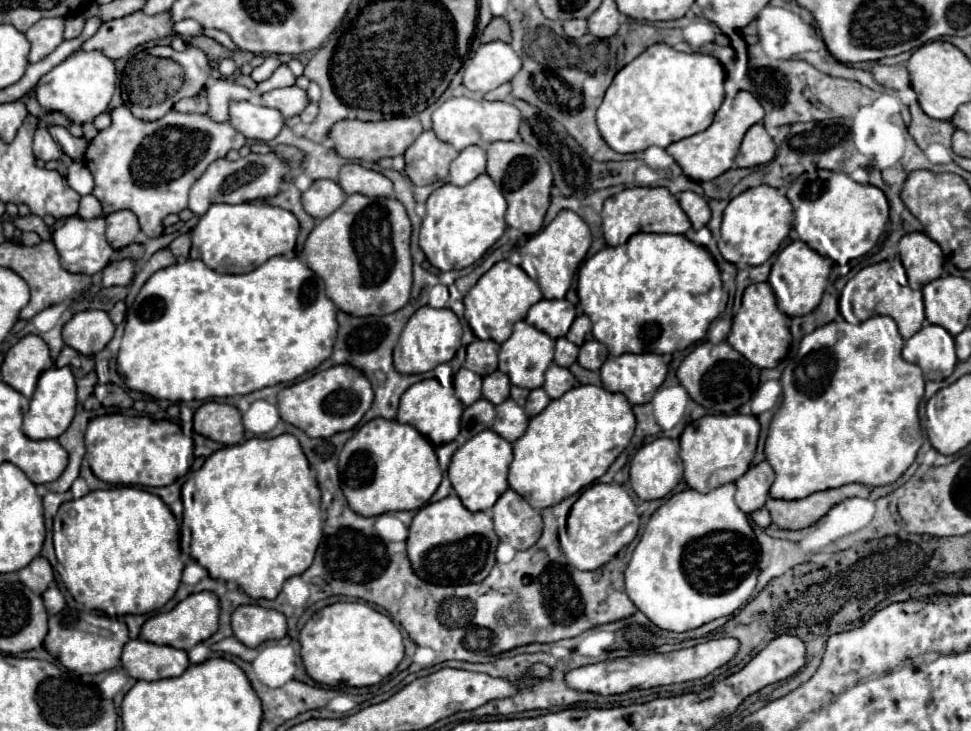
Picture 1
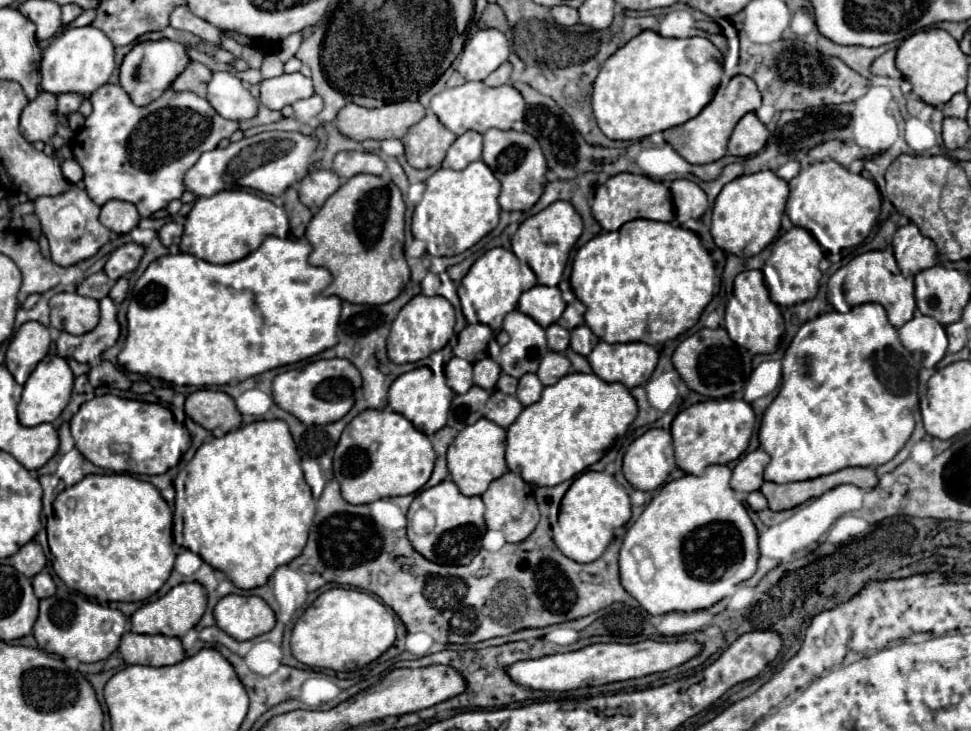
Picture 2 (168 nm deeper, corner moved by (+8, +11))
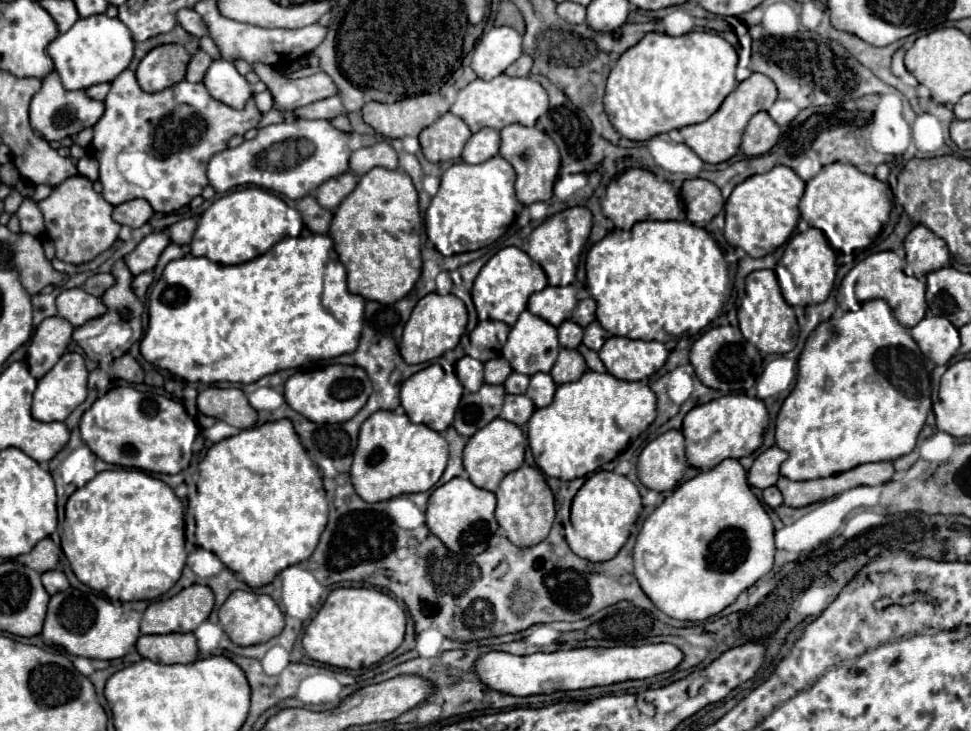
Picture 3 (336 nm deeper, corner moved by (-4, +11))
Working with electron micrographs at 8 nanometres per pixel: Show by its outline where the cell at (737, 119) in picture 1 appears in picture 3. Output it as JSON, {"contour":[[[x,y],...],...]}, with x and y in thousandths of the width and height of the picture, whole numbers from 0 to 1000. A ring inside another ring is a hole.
{"contour":[[[774,100],[770,108],[766,108],[742,144],[742,149],[729,160],[725,168],[719,171],[709,171],[700,176],[700,185],[704,187],[704,196],[725,220],[725,223],[744,223],[750,220],[752,215],[756,215],[762,204],[762,193],[764,193],[764,182],[770,171],[770,166],[787,149],[793,149],[795,141],[799,138],[799,116],[795,116],[795,111],[791,105],[787,105],[785,100]]]}

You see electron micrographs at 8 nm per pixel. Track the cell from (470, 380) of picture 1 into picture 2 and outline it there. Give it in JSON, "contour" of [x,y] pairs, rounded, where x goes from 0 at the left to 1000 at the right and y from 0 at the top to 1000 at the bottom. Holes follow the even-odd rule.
{"contour":[[[465,488],[459,497],[457,513],[459,513],[461,529],[468,538],[480,538],[488,527],[488,521],[486,521],[486,497],[482,497],[474,488]]]}

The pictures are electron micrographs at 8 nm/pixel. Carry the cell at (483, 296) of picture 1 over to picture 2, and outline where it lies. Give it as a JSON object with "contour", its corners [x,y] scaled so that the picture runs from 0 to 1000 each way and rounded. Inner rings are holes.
{"contour":[[[511,338],[501,343],[480,373],[472,393],[472,406],[476,415],[476,428],[482,442],[498,442],[505,445],[509,453],[515,450],[519,431],[531,423],[533,409],[540,398],[548,395],[552,390],[552,376],[544,363],[536,363],[531,357],[531,349],[525,341]]]}

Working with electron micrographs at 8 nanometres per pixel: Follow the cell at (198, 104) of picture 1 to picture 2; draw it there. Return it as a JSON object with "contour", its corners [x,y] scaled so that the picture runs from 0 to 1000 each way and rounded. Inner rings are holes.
{"contour":[[[196,83],[194,94],[189,94],[189,100],[185,100],[185,105],[177,114],[177,122],[179,124],[198,124],[198,127],[210,133],[214,108],[216,108],[216,94],[208,86]]]}

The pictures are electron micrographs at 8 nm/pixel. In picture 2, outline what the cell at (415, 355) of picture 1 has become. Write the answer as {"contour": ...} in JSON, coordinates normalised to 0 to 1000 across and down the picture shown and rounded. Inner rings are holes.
{"contour":[[[428,404],[420,412],[410,428],[402,461],[400,461],[400,488],[406,497],[426,497],[441,488],[447,480],[453,480],[461,464],[468,458],[468,420],[457,406],[439,406]]]}

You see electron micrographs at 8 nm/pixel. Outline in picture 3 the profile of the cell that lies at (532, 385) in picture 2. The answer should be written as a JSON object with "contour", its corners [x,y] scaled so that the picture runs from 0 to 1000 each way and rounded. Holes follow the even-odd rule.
{"contour":[[[552,510],[546,516],[546,529],[542,535],[542,543],[546,543],[552,557],[566,554],[571,538],[573,538],[573,524],[564,510]]]}

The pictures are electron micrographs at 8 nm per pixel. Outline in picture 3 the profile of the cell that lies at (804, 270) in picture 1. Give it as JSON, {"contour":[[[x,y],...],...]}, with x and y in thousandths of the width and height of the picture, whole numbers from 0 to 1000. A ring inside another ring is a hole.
{"contour":[[[834,311],[828,319],[820,319],[816,327],[809,332],[805,354],[799,364],[798,373],[801,382],[804,401],[812,417],[840,417],[851,412],[855,404],[862,372],[862,345],[855,338],[853,327],[844,313]]]}

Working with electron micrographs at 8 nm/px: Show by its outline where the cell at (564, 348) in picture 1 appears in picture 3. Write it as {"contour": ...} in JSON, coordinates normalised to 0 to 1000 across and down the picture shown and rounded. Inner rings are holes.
{"contour":[[[581,439],[575,447],[575,464],[577,464],[579,475],[593,477],[599,469],[599,447],[593,445],[591,439]]]}

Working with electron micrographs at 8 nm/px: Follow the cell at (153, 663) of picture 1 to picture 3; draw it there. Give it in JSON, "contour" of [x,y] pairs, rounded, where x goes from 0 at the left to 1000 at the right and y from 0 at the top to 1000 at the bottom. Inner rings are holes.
{"contour":[[[173,866],[173,869],[144,869],[140,880],[148,902],[161,907],[198,907],[204,899],[200,866]]]}

